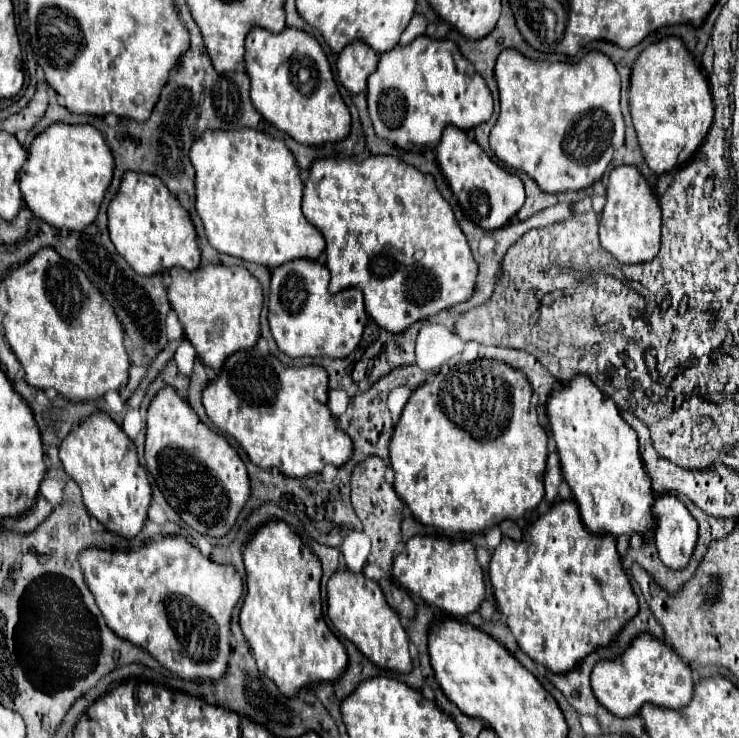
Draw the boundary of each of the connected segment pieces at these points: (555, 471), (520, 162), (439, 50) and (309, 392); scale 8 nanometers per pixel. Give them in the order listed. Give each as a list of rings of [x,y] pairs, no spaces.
[[[550,452],[548,454],[548,462],[546,462],[546,474],[544,474],[544,486],[546,486],[546,500],[548,502],[554,502],[560,482],[562,482],[560,460],[558,460],[556,452]]]
[[[502,52],[496,62],[500,92],[500,116],[490,132],[490,150],[506,166],[526,172],[550,194],[584,190],[598,182],[614,152],[624,146],[624,120],[620,112],[620,74],[614,62],[602,52],[588,52],[580,62],[544,62],[526,58],[520,52]]]
[[[418,36],[406,46],[384,52],[376,72],[368,78],[368,112],[376,136],[392,144],[414,150],[416,146],[434,148],[448,124],[470,130],[492,116],[494,98],[484,78],[464,60],[452,40]]]
[[[254,348],[234,352],[222,366],[220,374],[208,382],[202,392],[202,404],[208,418],[226,434],[230,434],[250,456],[252,464],[262,470],[278,468],[290,478],[320,474],[324,466],[342,466],[352,456],[352,440],[338,428],[328,410],[328,374],[322,366],[288,368],[276,356],[260,356]]]

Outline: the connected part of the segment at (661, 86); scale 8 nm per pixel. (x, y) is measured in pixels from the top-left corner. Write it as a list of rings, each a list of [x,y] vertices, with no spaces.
[[[666,36],[636,58],[630,78],[630,112],[640,148],[654,174],[686,164],[704,144],[714,118],[712,94],[706,76],[680,38]]]

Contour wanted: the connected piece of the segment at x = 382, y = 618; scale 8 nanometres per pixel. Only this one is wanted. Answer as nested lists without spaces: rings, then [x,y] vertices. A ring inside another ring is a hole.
[[[338,570],[328,580],[328,616],[332,624],[344,634],[368,660],[376,666],[394,670],[394,672],[410,672],[412,658],[408,652],[408,634],[400,624],[396,612],[388,606],[378,582],[366,578],[362,572]]]

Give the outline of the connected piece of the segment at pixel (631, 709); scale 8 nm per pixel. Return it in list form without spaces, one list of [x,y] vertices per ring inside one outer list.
[[[636,636],[630,646],[614,660],[600,660],[592,670],[592,690],[598,702],[620,718],[640,712],[644,702],[680,710],[690,704],[694,694],[690,666],[662,640],[654,636]]]

